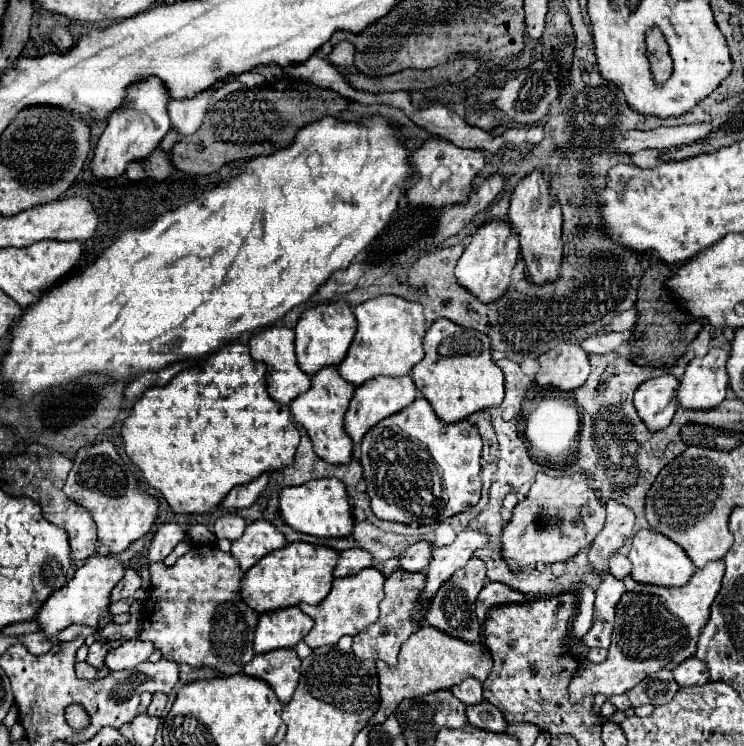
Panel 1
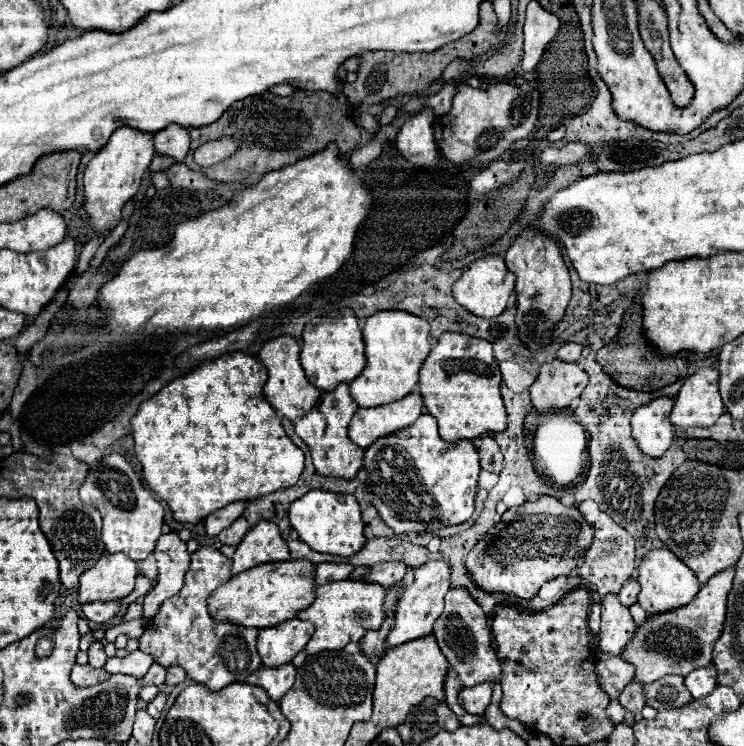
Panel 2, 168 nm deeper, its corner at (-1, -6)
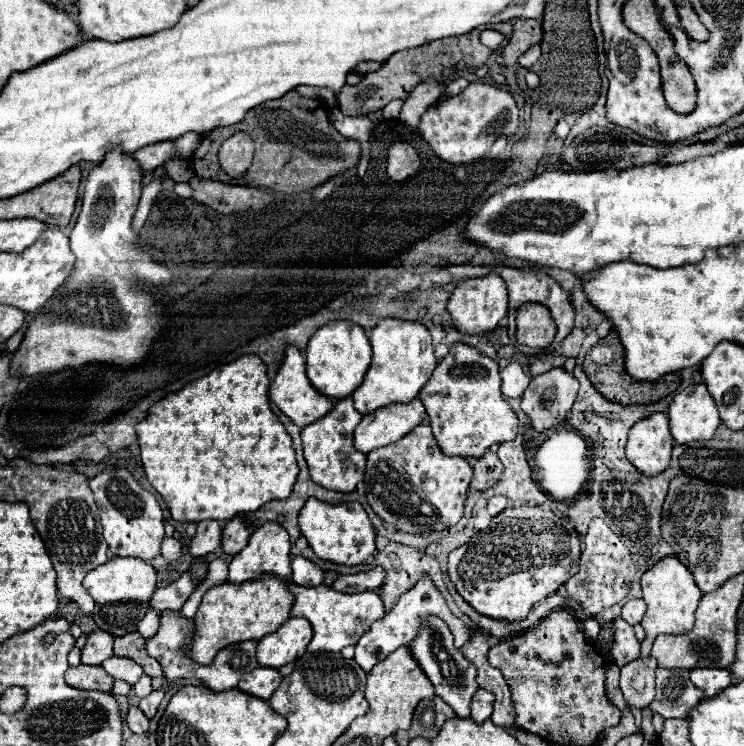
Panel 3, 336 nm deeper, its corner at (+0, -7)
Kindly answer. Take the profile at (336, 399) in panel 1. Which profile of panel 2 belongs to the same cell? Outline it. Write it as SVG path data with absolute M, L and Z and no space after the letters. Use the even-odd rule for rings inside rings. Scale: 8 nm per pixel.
M340 383L334 391L322 393L318 403L294 423L294 431L308 445L314 467L320 475L352 479L352 477L356 477L358 469L362 467L364 451L360 447L356 447L346 435L346 427L348 427L352 415L356 413L356 409L358 409L358 405L350 397L348 383Z

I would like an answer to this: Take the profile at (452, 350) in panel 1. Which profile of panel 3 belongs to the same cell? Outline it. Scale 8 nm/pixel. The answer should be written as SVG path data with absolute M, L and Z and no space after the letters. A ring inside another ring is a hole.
M457 344L451 350L455 352L437 364L419 398L429 414L431 430L443 454L481 458L491 444L501 444L517 436L517 416L501 394L499 366L471 346Z

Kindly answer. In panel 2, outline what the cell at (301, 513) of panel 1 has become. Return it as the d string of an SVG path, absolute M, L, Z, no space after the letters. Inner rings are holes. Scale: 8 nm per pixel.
M312 489L290 505L288 519L298 537L314 551L332 553L340 557L354 555L364 545L364 523L360 517L360 507L354 495L330 493Z

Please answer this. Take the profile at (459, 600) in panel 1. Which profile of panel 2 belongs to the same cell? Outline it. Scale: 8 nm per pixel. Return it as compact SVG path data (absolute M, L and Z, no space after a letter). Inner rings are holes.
M452 587L446 595L444 613L434 623L434 637L446 659L450 661L452 669L456 671L458 679L464 687L472 687L490 679L500 679L500 663L492 649L492 637L488 627L488 617L484 615L478 601L468 593L464 587Z

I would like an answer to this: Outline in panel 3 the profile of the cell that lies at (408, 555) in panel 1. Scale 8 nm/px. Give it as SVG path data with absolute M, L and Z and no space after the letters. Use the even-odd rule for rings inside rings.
M375 566L365 572L349 574L349 576L339 576L331 588L339 592L365 592L365 590L375 590L383 584L383 568Z

